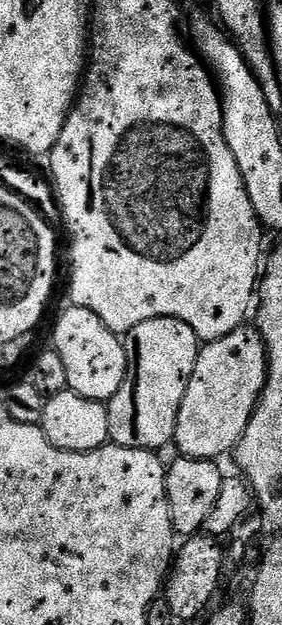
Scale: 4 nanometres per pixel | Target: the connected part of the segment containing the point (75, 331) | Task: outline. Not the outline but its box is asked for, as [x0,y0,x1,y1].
[53,307,126,402]

